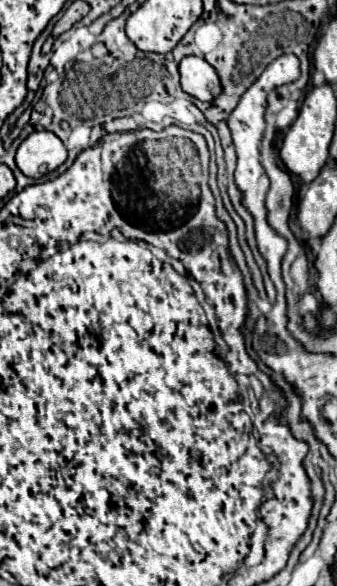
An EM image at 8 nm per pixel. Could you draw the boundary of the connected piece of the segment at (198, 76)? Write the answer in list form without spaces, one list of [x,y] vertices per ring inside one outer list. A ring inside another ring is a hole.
[[[186,56],[180,60],[182,90],[198,100],[212,100],[222,90],[216,70],[200,56]]]

